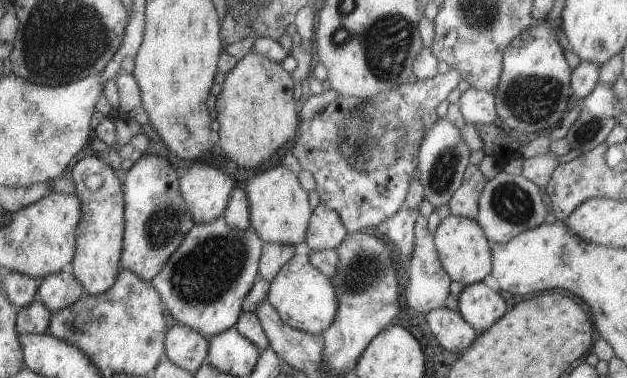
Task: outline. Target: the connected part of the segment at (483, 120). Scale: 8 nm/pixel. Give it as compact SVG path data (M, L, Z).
M470 87L461 94L457 103L466 122L481 125L499 120L495 105L495 94L486 89Z

